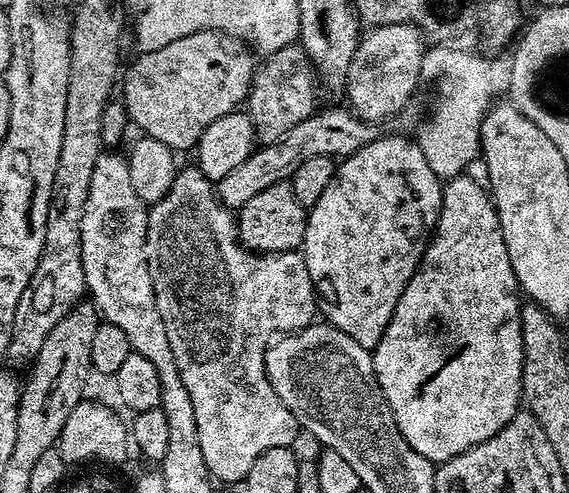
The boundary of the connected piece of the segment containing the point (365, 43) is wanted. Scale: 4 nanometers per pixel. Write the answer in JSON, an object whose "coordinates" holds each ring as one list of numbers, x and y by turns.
{"coordinates":[[388,24,369,28,357,44,355,58,351,58,344,91,349,92,348,107,362,120,378,122,393,116,413,96,417,84,422,83,421,60,427,51,426,37,412,24]]}

